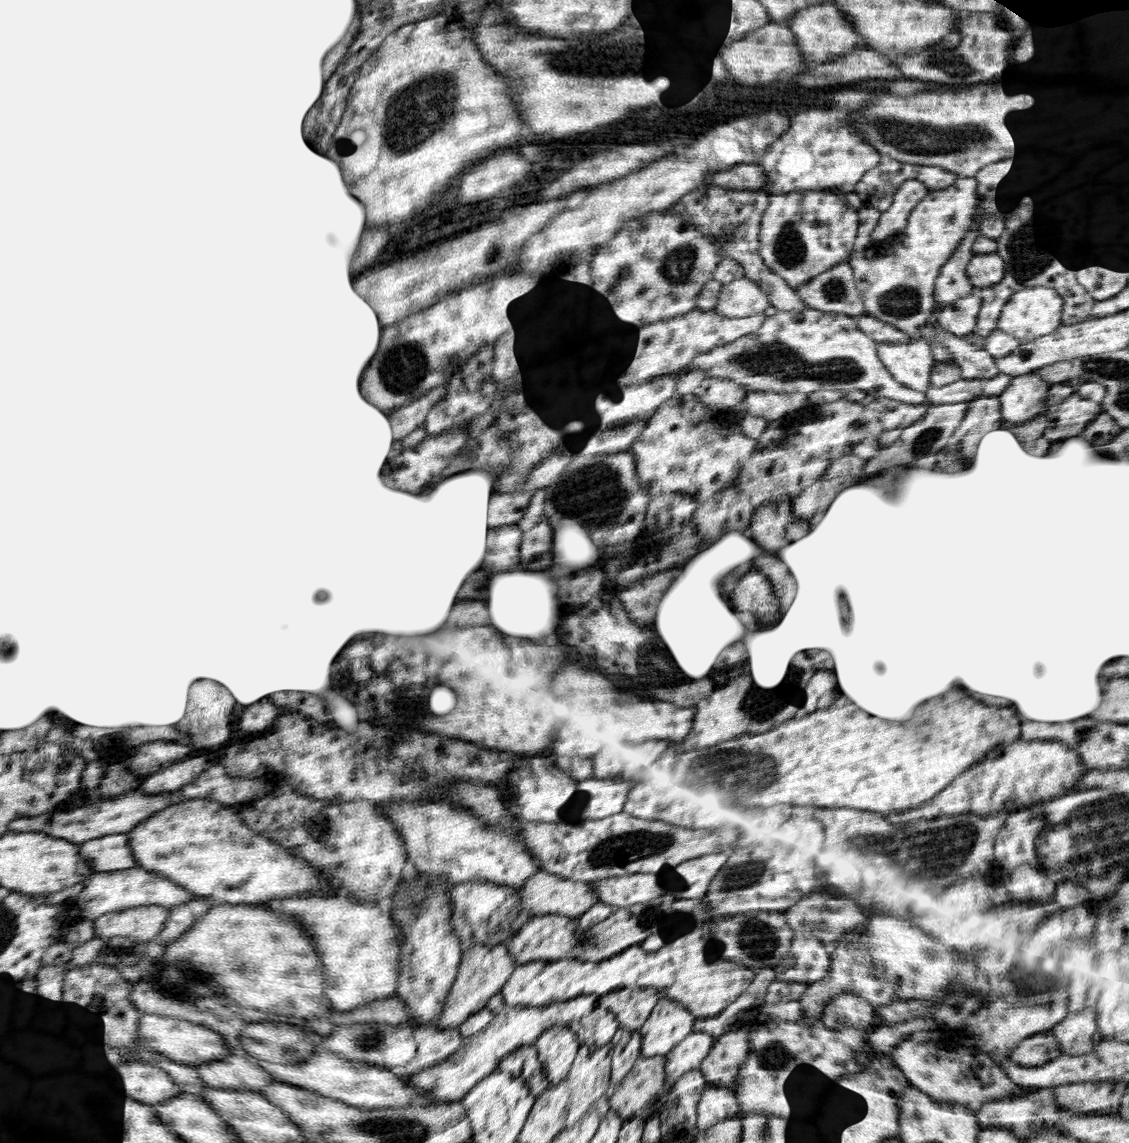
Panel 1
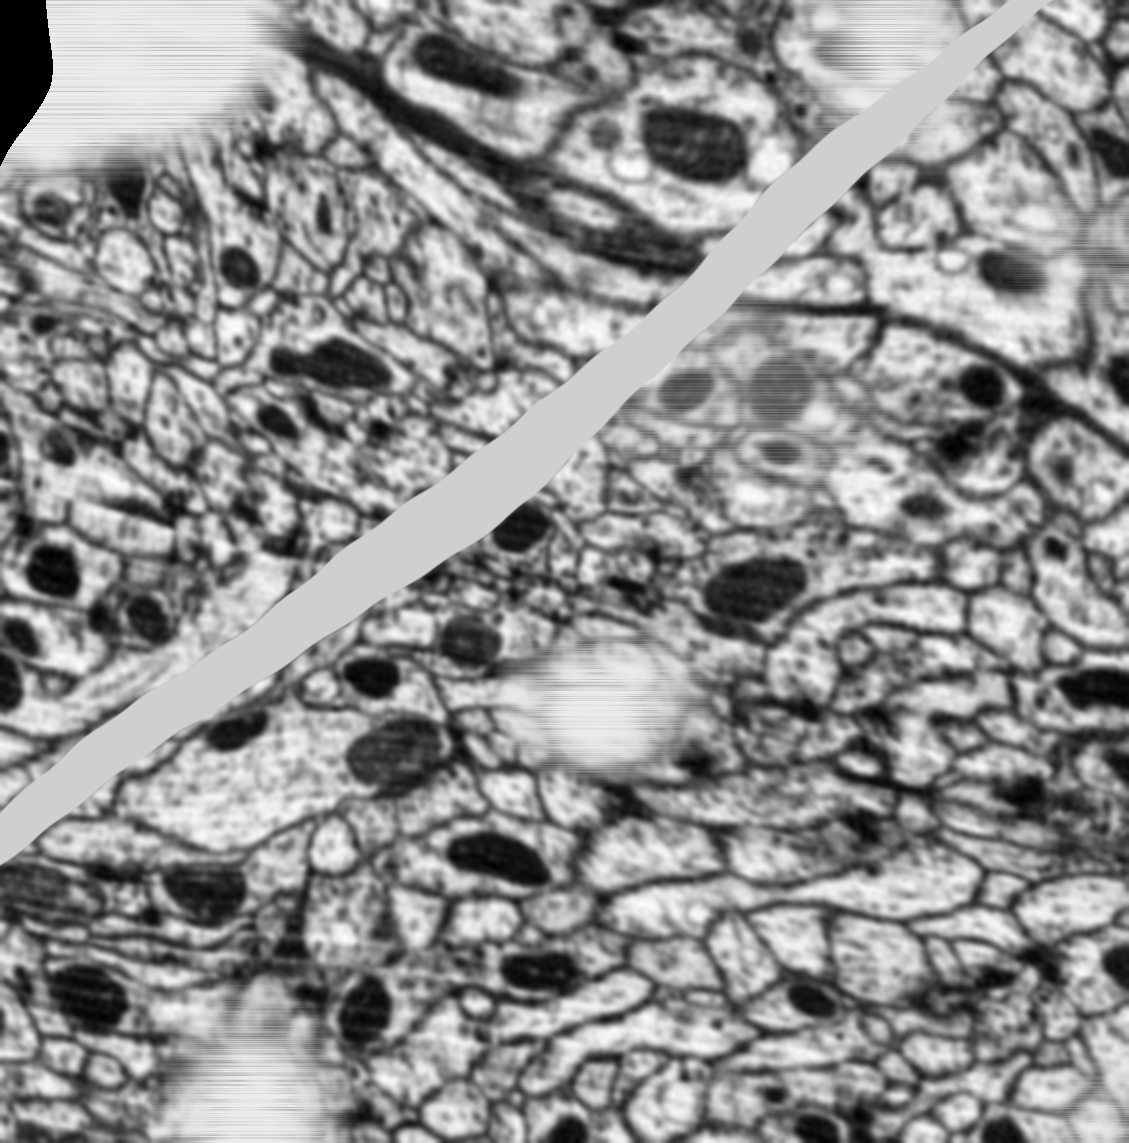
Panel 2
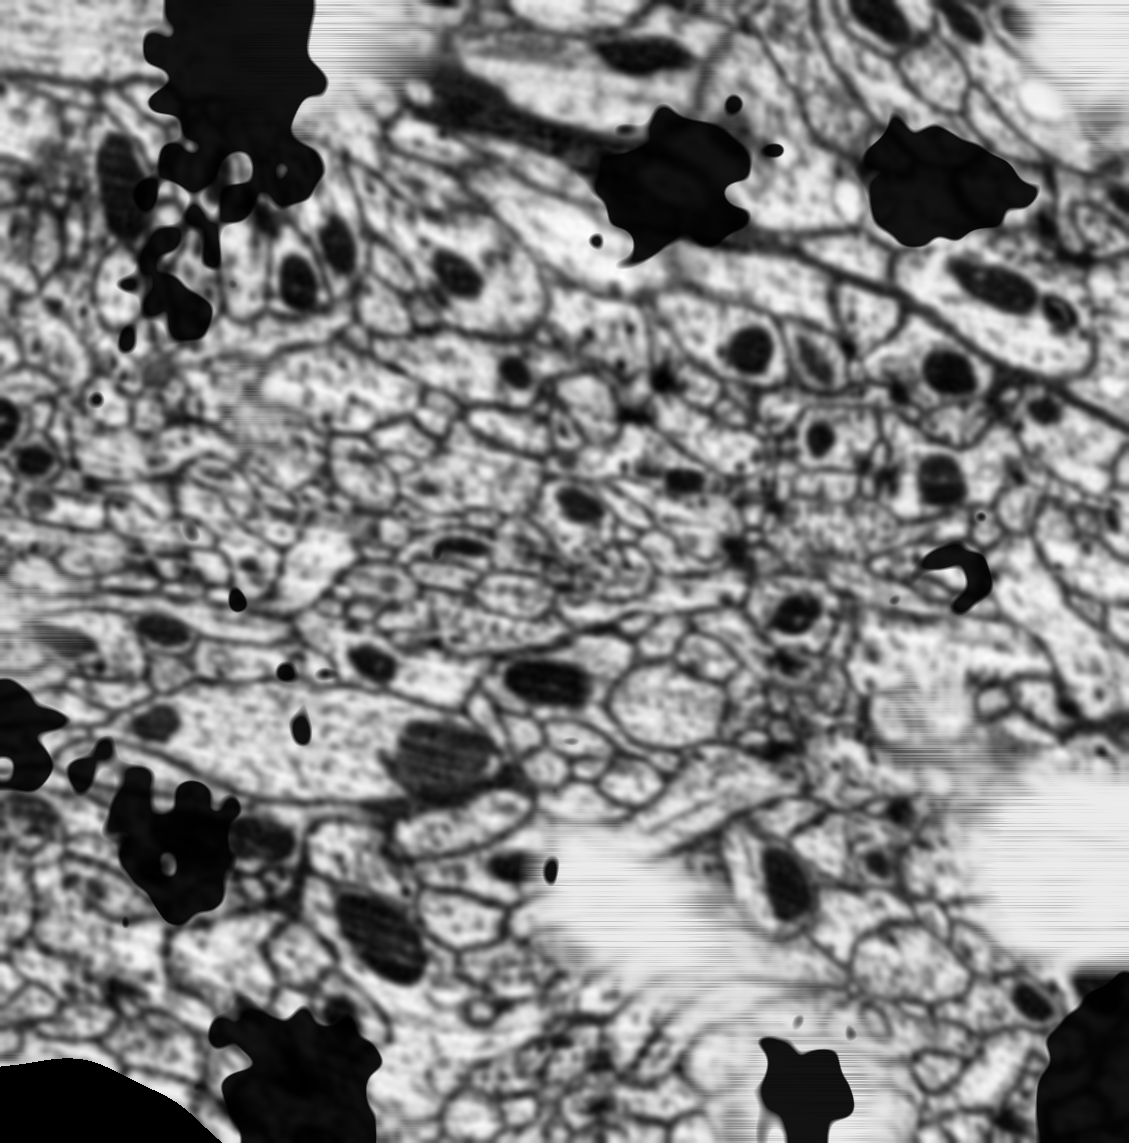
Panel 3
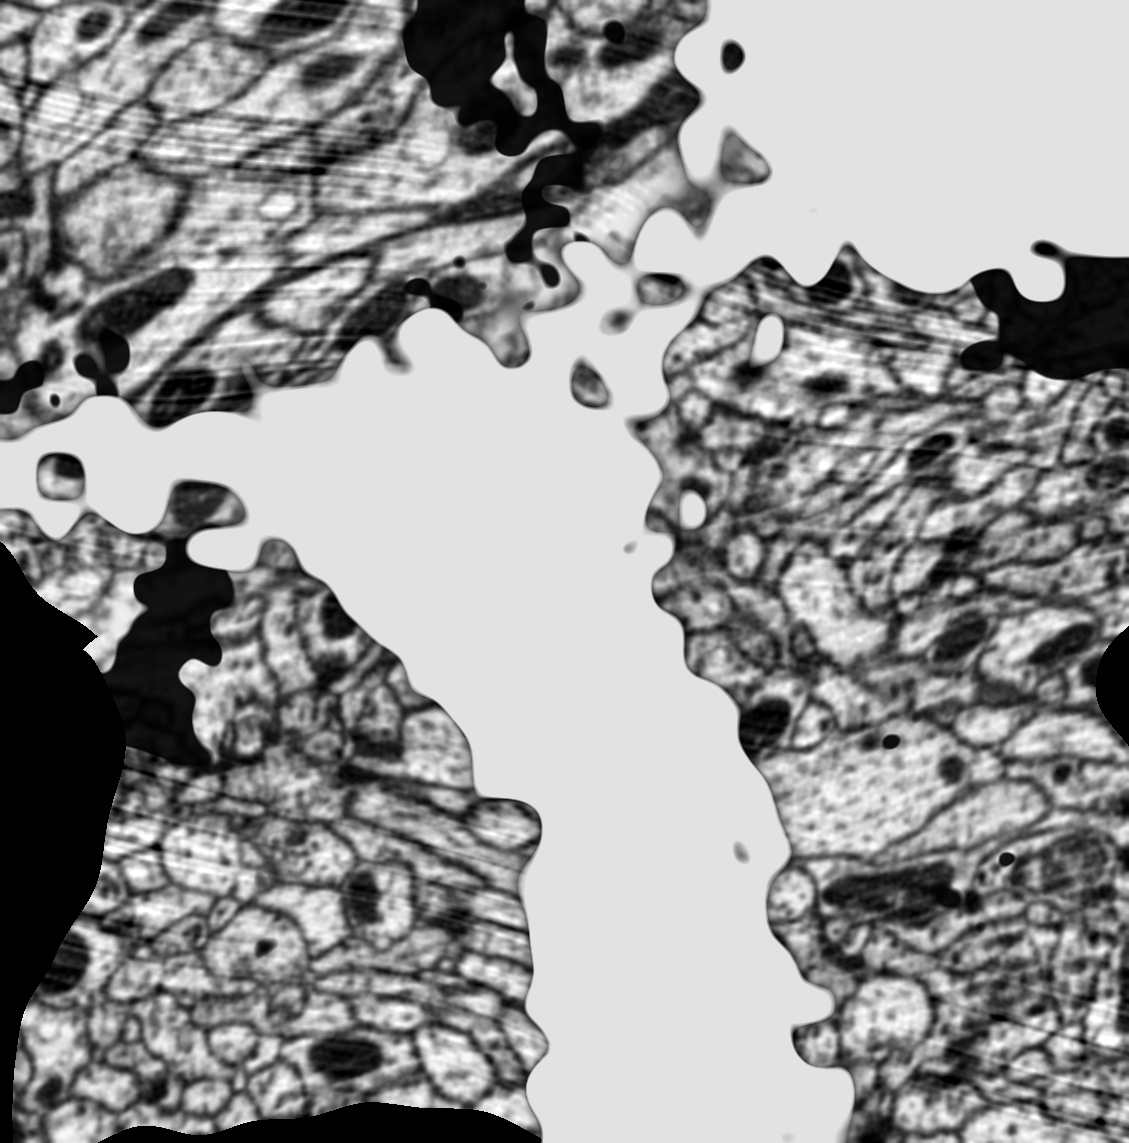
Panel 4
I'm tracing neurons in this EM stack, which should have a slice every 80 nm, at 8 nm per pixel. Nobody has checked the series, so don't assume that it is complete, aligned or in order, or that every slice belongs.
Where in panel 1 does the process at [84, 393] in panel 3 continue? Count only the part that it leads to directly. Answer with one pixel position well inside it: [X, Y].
[1022, 401]

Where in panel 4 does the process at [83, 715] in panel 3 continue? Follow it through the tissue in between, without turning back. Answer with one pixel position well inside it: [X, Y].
[1078, 733]

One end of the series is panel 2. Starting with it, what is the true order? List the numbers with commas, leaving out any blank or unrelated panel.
2, 1, 4, 3

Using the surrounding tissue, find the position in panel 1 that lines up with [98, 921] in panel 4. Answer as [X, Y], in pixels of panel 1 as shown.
[38, 897]

